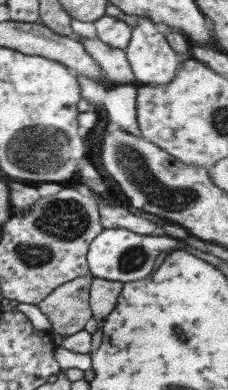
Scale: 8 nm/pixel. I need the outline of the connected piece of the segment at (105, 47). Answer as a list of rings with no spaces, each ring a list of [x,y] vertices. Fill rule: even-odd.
[[[98,35],[81,40],[89,54],[101,65],[106,78],[111,79],[116,85],[140,85],[126,49],[107,44]]]

